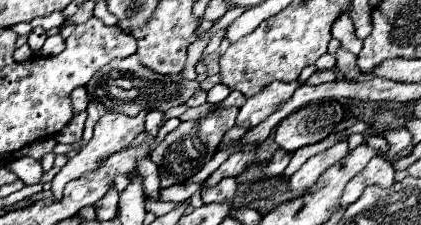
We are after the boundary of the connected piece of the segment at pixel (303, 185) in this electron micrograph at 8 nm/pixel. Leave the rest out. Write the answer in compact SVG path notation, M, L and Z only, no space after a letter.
M348 137L340 139L340 141L338 141L336 145L332 145L330 149L326 149L326 151L314 155L314 157L310 157L310 159L298 169L298 173L290 179L290 189L292 189L294 193L306 191L306 189L322 175L322 171L326 171L330 165L334 165L334 161L340 161L342 157L346 157L346 153L348 153Z

